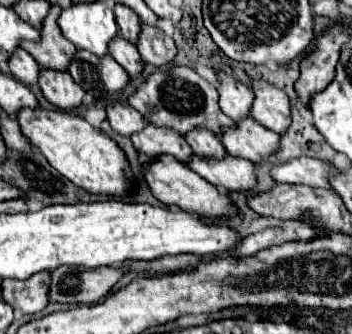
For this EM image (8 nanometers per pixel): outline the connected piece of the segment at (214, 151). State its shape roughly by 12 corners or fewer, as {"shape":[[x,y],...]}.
{"shape":[[204,128],[184,138],[198,156],[220,158],[226,154],[216,134]]}

